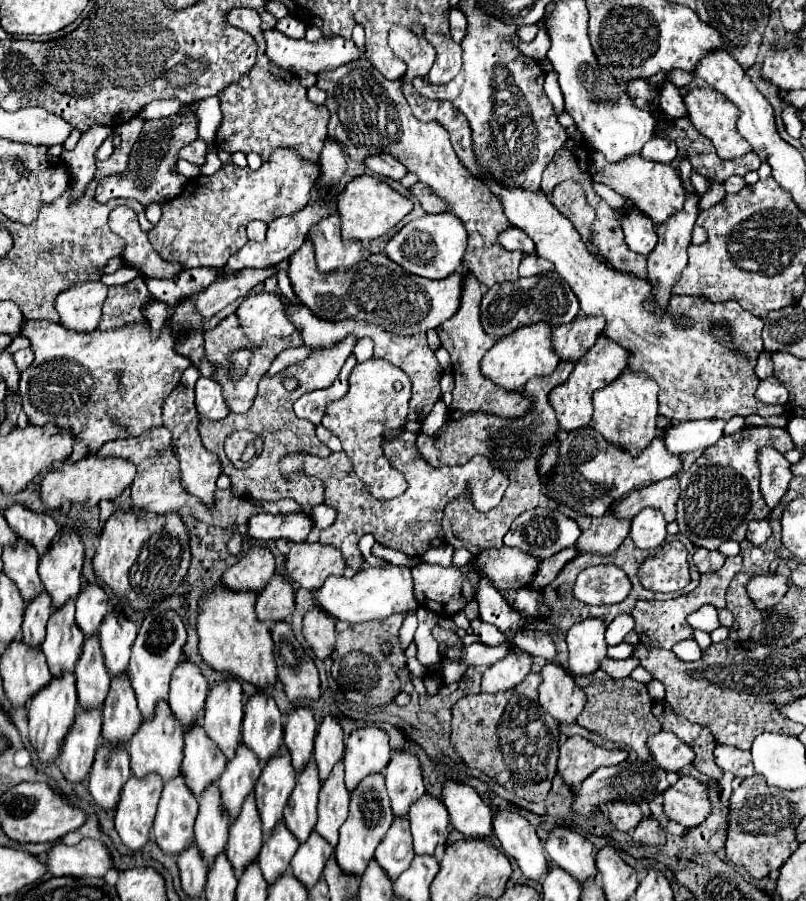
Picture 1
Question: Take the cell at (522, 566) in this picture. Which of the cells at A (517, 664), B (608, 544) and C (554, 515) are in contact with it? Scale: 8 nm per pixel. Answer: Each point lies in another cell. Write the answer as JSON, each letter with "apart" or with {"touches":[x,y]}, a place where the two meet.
{"A":"apart","B":"apart","C":{"touches":[523,551]}}

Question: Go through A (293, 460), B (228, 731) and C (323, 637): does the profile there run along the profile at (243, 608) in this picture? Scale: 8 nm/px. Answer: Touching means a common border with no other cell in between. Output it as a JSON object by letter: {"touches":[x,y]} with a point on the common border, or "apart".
{"A":"apart","B":{"touches":[235,678]},"C":"apart"}

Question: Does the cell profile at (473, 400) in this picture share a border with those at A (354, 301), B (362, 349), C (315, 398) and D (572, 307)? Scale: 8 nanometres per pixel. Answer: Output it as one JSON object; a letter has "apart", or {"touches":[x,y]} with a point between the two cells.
{"A":{"touches":[459,301]},"B":"apart","C":"apart","D":{"touches":[480,319]}}

